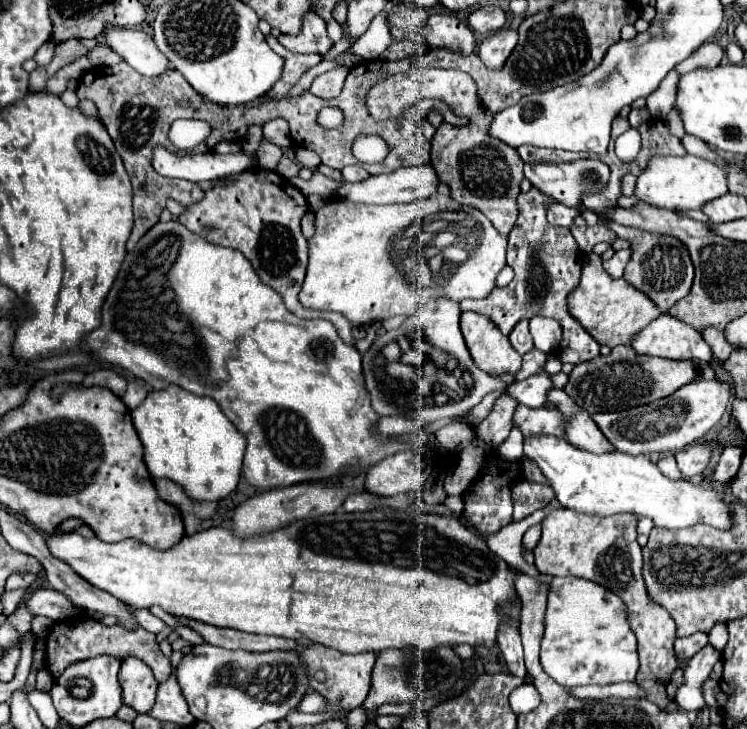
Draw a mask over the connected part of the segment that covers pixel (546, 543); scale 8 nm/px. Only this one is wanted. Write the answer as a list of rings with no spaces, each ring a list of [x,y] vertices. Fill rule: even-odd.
[[[556,508],[548,512],[548,516],[542,522],[542,540],[534,548],[534,558],[536,558],[536,568],[542,574],[550,576],[578,576],[590,582],[596,582],[616,596],[622,598],[626,606],[626,618],[632,628],[632,632],[638,638],[638,654],[640,654],[640,670],[636,676],[636,684],[642,686],[648,694],[648,700],[654,704],[660,704],[660,708],[668,708],[674,702],[676,688],[684,680],[684,660],[678,660],[674,654],[674,640],[676,640],[676,626],[672,624],[672,618],[664,608],[658,604],[652,604],[648,600],[644,580],[642,580],[642,548],[636,542],[636,516],[620,514],[620,516],[610,516],[608,520],[592,520],[590,516],[580,516],[578,512],[572,512],[568,508]]]

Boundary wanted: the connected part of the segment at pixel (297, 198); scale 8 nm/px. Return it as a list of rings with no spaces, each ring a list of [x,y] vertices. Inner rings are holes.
[[[260,166],[230,176],[228,180],[230,184],[216,186],[206,192],[204,200],[186,206],[186,212],[178,218],[180,224],[198,232],[212,244],[240,250],[254,266],[260,280],[282,294],[284,304],[292,314],[308,320],[310,318],[330,320],[336,326],[342,340],[352,344],[354,342],[352,324],[342,314],[306,310],[298,302],[298,292],[302,288],[308,264],[308,244],[300,232],[300,220],[308,208],[304,194],[298,192],[298,188],[288,182],[288,178],[272,170],[264,170]],[[206,224],[210,224],[214,230],[206,230]]]

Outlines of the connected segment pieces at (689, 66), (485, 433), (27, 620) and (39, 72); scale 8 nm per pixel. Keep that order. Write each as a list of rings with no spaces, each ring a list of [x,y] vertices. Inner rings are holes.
[[[706,42],[704,48],[698,48],[688,60],[680,62],[676,66],[676,70],[680,74],[686,74],[686,72],[692,72],[692,70],[700,70],[700,68],[716,68],[722,58],[724,58],[724,50],[718,44]]]
[[[502,394],[496,402],[492,412],[478,424],[476,432],[482,442],[486,442],[490,448],[500,446],[502,440],[508,438],[512,430],[512,412],[516,410],[516,402],[512,396]]]
[[[18,606],[16,612],[8,616],[10,624],[18,630],[20,636],[24,636],[24,634],[30,630],[30,626],[32,626],[32,618],[34,618],[34,614],[32,614],[26,606]]]
[[[52,62],[52,66],[38,66],[32,74],[30,74],[30,90],[32,92],[40,92],[40,90],[44,90],[44,86],[46,86],[46,80],[50,78],[50,68],[54,68],[54,62]]]

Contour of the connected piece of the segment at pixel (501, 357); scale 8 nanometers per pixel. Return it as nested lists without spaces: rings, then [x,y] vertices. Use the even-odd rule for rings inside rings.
[[[462,312],[460,330],[468,352],[480,370],[490,376],[502,376],[506,372],[516,374],[520,370],[522,356],[490,318],[478,312]]]

